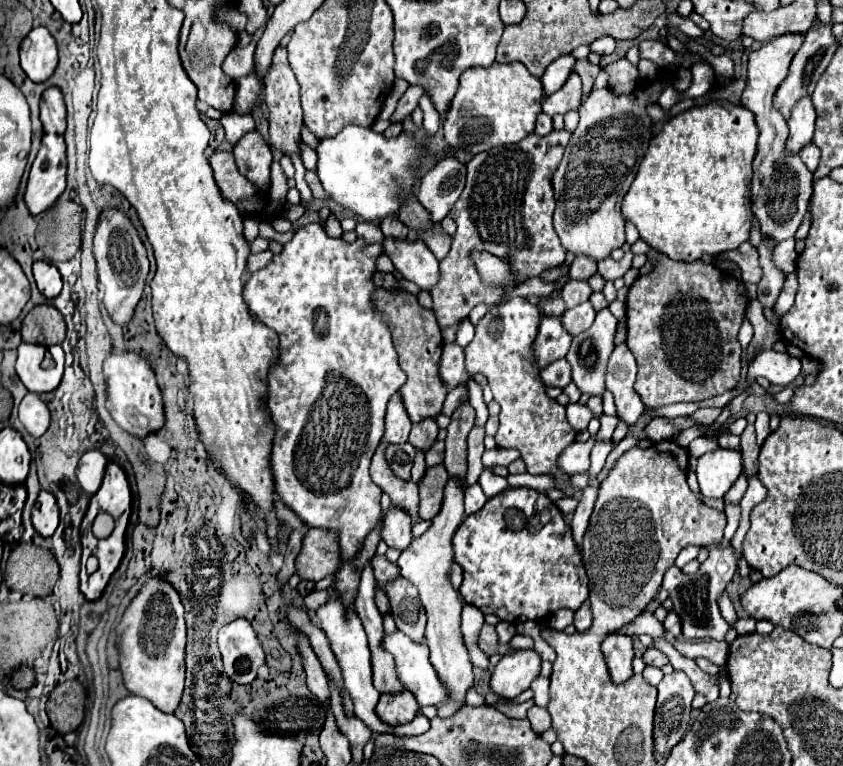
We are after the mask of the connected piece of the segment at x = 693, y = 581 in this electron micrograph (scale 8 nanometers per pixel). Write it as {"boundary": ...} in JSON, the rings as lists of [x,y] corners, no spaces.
{"boundary":[[[710,547],[710,555],[700,565],[698,573],[684,575],[676,565],[672,565],[664,573],[662,587],[670,591],[670,599],[674,601],[674,611],[682,619],[682,635],[686,639],[698,639],[698,641],[704,641],[704,639],[722,641],[724,639],[724,635],[730,627],[724,621],[724,617],[720,615],[716,601],[722,595],[722,591],[726,589],[728,581],[734,577],[736,569],[738,569],[738,555],[736,555],[734,547]]]}

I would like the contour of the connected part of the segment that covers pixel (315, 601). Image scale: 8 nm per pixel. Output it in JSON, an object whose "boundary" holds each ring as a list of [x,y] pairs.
{"boundary":[[[314,591],[314,593],[310,593],[308,597],[304,597],[304,603],[306,603],[306,607],[308,609],[318,609],[318,607],[322,607],[326,601],[328,601],[328,591]]]}

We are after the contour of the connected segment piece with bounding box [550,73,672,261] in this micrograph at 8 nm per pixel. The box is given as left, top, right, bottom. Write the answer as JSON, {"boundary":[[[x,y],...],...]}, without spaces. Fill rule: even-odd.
{"boundary":[[[662,73],[628,95],[612,95],[610,89],[594,89],[582,103],[580,123],[570,135],[564,157],[550,177],[556,199],[554,231],[566,251],[600,261],[608,257],[612,249],[626,243],[626,219],[620,207],[652,139],[652,119],[646,107],[658,103],[658,97],[670,83],[672,77]],[[646,87],[658,87],[654,99],[648,97]]]}

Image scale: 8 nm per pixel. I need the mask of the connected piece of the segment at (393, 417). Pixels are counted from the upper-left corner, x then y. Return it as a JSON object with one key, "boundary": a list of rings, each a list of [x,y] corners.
{"boundary":[[[396,393],[396,395],[390,399],[390,403],[388,403],[384,439],[388,439],[388,443],[406,443],[408,441],[410,427],[412,427],[412,421],[408,419],[408,413],[404,411],[402,397]]]}

